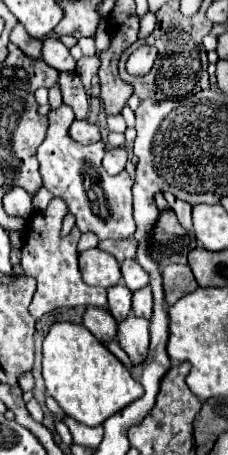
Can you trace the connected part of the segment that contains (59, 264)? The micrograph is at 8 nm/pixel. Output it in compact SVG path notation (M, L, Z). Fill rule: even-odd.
M54 198L50 206L40 212L36 218L30 220L30 226L26 228L26 242L22 246L22 268L26 274L36 278L38 288L30 304L30 314L40 320L44 314L56 310L56 308L76 308L76 306L100 306L106 308L106 290L94 288L84 284L82 274L78 270L78 250L76 244L82 236L82 232L74 226L68 236L60 236L62 220L68 214L68 206L64 200Z

